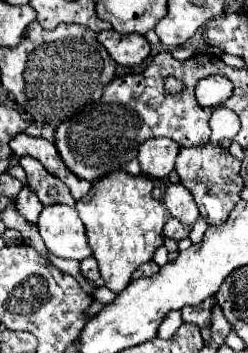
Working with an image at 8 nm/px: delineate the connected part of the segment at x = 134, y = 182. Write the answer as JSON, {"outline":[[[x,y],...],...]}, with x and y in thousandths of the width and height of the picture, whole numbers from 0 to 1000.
{"outline":[[[484,482],[395,510],[371,544],[306,572],[403,782],[452,827],[492,827],[524,799],[532,771],[565,748],[613,742],[621,714],[661,691],[653,640],[669,635],[669,589],[645,567],[613,561],[613,533],[621,521],[597,499],[524,499]]]}

